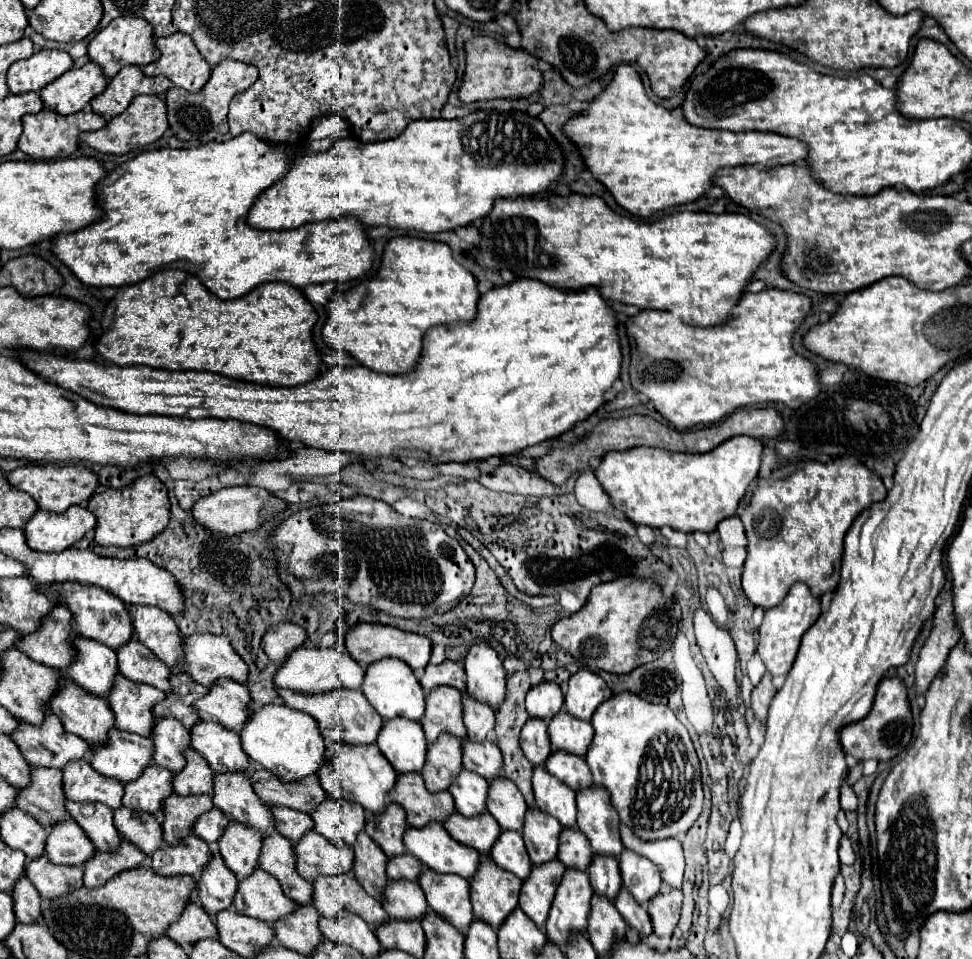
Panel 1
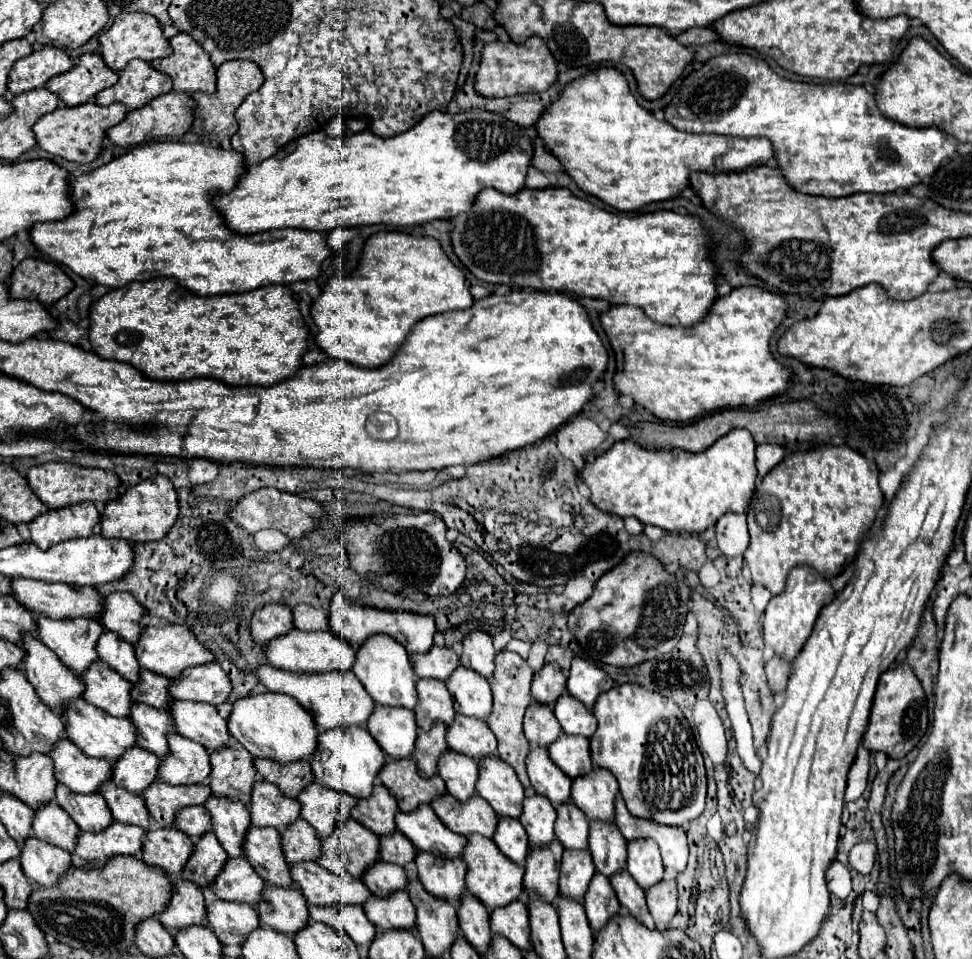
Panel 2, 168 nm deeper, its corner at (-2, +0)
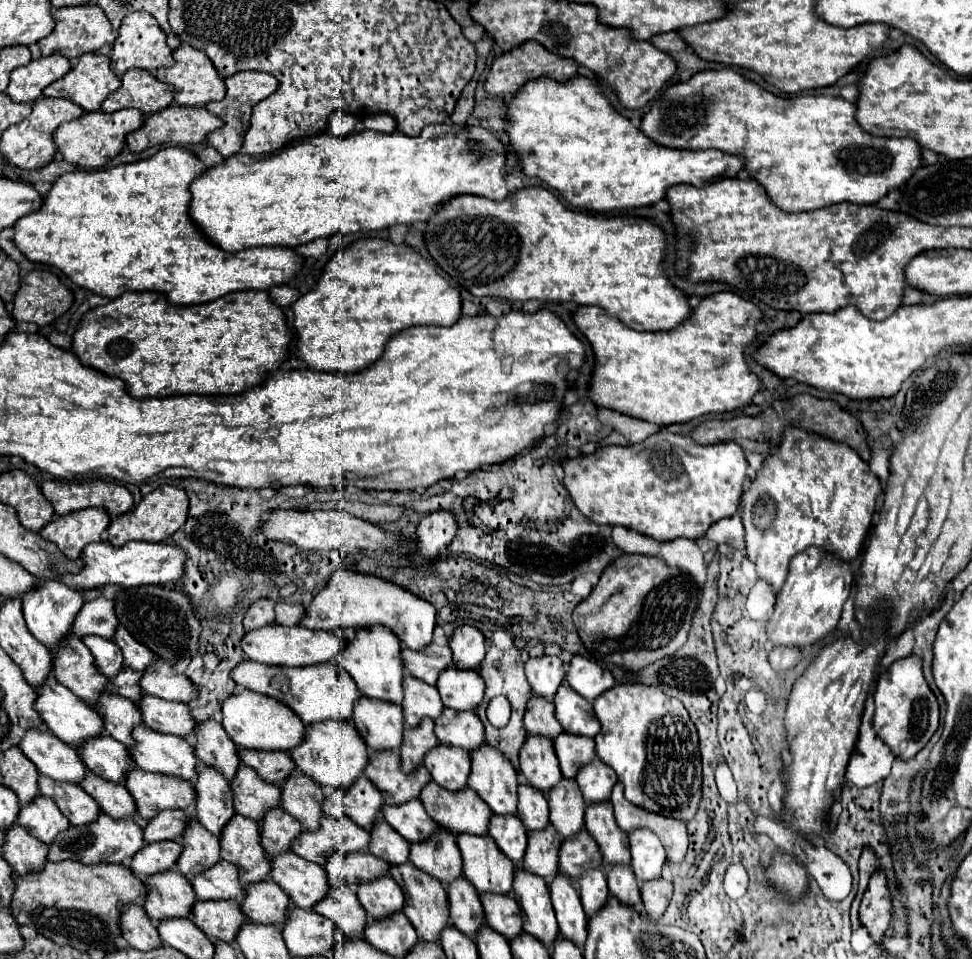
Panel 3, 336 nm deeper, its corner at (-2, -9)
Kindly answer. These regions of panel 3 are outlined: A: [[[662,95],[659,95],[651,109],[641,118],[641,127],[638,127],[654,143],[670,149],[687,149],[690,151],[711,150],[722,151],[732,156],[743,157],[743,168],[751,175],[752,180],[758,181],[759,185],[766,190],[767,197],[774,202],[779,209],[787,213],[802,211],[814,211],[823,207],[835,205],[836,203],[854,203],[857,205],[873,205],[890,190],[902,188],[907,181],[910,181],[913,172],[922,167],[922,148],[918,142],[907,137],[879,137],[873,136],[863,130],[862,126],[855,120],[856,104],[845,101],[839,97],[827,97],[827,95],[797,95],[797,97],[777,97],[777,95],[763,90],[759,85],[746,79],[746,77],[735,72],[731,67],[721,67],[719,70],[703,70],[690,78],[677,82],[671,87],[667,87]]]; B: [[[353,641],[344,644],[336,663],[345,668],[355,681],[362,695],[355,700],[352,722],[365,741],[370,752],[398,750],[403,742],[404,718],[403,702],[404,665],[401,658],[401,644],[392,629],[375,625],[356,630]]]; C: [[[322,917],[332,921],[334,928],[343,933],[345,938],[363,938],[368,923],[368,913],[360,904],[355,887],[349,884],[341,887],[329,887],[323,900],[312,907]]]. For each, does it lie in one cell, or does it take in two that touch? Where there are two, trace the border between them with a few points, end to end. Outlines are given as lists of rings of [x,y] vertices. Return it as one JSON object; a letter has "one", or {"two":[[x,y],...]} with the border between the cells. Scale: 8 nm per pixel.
{"A":"one","B":{"two":[[362,695],[381,699],[400,704]]},"C":"one"}

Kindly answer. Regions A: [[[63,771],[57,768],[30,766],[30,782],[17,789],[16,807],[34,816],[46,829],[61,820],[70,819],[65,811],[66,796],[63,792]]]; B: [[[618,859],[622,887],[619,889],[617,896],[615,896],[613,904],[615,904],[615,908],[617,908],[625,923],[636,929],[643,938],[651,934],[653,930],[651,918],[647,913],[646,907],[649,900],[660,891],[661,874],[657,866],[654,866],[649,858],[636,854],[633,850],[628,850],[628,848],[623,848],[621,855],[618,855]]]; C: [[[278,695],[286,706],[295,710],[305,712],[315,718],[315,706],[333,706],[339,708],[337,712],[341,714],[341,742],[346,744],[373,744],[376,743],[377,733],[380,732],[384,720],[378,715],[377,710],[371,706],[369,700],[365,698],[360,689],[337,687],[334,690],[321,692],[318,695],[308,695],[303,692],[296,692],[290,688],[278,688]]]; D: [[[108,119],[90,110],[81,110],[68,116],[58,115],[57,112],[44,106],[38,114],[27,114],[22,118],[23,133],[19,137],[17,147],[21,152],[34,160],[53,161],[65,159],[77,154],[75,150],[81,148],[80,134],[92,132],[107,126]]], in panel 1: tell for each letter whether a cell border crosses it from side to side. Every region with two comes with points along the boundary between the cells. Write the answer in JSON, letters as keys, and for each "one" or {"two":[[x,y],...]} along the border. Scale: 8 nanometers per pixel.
{"A":"one","B":{"two":[[622,886],[624,885],[645,907]]},"C":"one","D":"one"}

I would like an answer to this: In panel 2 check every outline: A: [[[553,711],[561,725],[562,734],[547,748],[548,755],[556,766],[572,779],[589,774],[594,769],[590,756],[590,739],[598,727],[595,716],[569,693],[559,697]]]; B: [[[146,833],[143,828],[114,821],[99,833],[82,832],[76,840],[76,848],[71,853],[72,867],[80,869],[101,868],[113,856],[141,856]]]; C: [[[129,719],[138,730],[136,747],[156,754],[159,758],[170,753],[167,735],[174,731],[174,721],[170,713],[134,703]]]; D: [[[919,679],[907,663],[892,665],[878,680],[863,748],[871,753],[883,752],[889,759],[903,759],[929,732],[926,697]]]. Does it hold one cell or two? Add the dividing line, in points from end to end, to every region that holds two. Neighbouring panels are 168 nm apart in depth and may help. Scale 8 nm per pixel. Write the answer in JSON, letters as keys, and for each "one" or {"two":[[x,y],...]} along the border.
{"A":{"two":[[562,733],[582,735],[589,739]]},"B":"one","C":"one","D":"one"}

